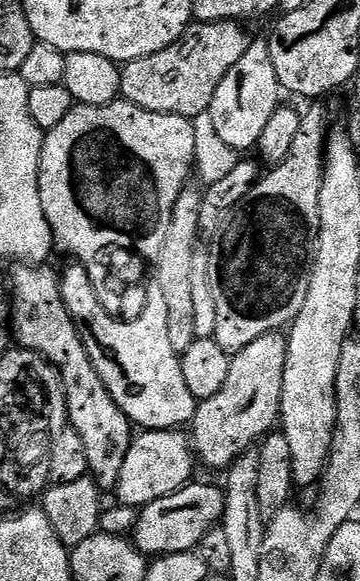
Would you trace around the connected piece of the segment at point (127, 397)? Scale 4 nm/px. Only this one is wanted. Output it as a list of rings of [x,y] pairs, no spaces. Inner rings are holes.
[[[79,261],[72,262],[72,267],[61,271],[59,288],[73,317],[77,333],[97,369],[97,377],[109,389],[113,401],[131,420],[136,428],[149,431],[173,431],[183,429],[195,416],[197,400],[189,393],[185,385],[185,373],[181,373],[180,352],[173,349],[169,342],[169,329],[165,329],[165,301],[161,297],[161,288],[154,281],[146,284],[147,300],[144,312],[139,319],[126,323],[115,320],[105,311],[90,284],[89,273]]]

